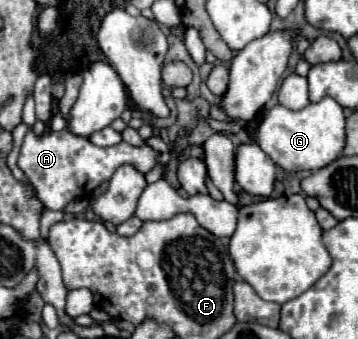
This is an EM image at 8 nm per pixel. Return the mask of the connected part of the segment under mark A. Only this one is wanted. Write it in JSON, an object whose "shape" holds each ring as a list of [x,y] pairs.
{"shape":[[[33,130],[27,132],[23,140],[23,148],[19,152],[19,168],[25,172],[25,176],[31,180],[35,190],[39,190],[39,200],[49,210],[63,210],[71,200],[77,198],[89,198],[91,192],[103,182],[113,176],[113,172],[123,166],[131,164],[143,174],[147,174],[157,164],[159,152],[153,150],[147,142],[141,146],[131,146],[127,142],[119,142],[109,148],[101,148],[91,144],[87,138],[77,138],[71,130],[61,132],[43,132],[35,134]]]}

